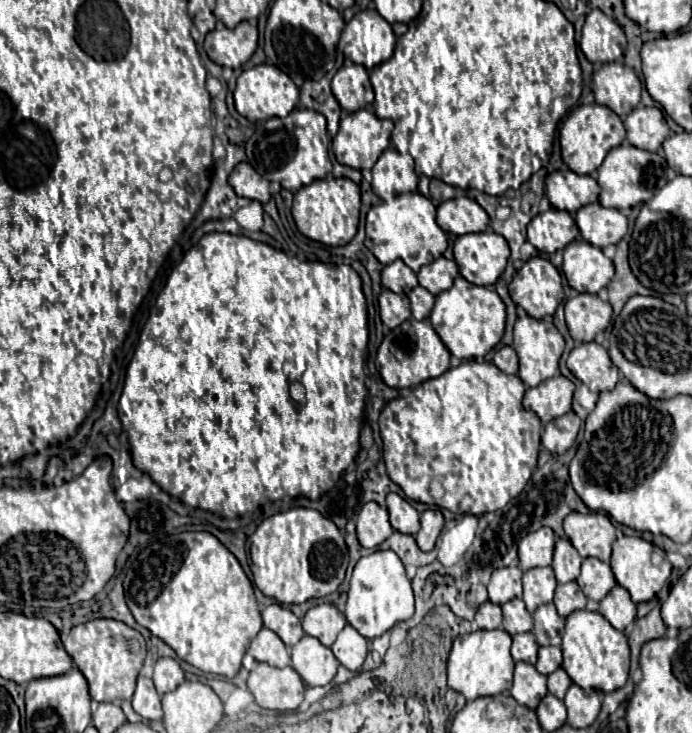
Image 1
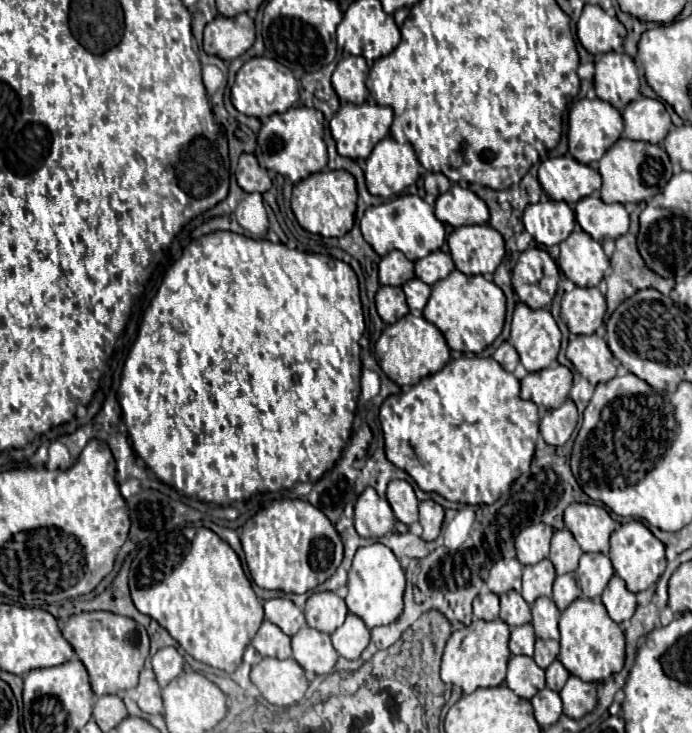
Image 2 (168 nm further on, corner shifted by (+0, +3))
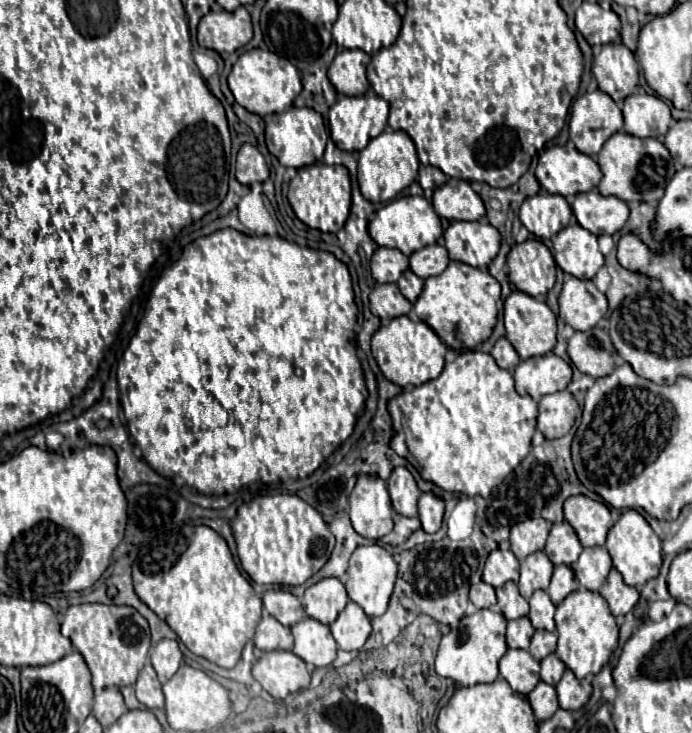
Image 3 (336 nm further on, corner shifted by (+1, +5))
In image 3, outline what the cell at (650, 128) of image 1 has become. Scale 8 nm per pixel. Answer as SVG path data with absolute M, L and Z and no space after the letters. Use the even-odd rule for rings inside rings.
M633 94L625 98L623 118L627 134L639 138L661 138L669 130L671 110L659 96Z

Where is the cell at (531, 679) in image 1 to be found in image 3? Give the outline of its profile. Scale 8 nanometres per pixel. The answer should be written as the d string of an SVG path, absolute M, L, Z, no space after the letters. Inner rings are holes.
M507 650L499 660L499 674L519 694L529 694L539 678L539 662L527 650Z

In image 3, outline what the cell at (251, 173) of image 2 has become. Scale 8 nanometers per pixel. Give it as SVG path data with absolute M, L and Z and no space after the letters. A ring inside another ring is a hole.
M243 144L237 154L237 180L241 184L265 182L269 178L269 166L263 154L253 144Z

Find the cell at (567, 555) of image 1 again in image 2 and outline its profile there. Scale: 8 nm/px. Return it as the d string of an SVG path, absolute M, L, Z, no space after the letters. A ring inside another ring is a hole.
M566 528L556 530L552 538L552 548L550 548L550 562L554 564L556 574L574 572L578 568L580 556L582 556L582 550L578 542L574 542L574 536Z

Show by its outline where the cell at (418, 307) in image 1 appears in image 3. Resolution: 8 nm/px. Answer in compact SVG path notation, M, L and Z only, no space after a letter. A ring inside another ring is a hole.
M405 270L401 274L401 278L397 280L397 286L401 290L401 294L409 300L409 302L415 302L417 296L421 294L423 290L423 280L419 276L415 276L411 270Z

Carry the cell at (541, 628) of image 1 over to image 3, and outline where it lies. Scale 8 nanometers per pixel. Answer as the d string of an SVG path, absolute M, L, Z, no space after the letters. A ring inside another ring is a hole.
M543 590L533 592L533 596L529 598L529 620L533 624L533 628L537 630L555 630L555 622L553 622L553 614L555 614L555 604L551 602L549 594Z

